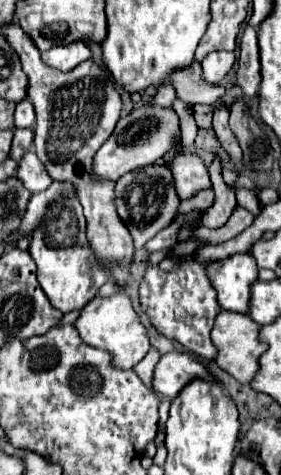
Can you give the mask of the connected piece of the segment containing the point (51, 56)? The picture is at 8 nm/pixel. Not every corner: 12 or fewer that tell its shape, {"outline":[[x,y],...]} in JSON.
{"outline":[[83,41],[41,53],[45,65],[71,71],[89,59]]}

